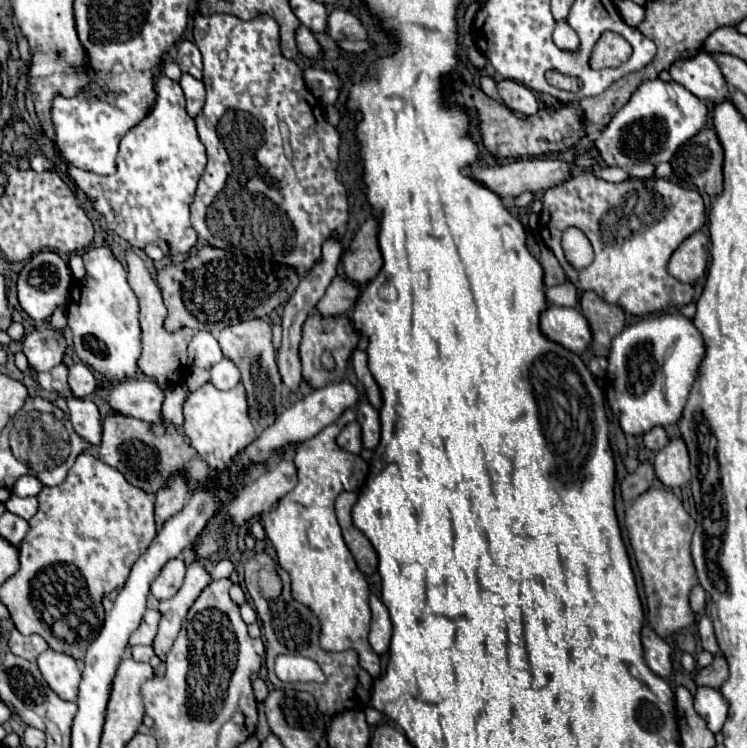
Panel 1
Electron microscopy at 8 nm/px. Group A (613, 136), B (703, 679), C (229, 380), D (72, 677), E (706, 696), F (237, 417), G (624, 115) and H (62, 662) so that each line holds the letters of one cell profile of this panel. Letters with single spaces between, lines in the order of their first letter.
A G
B
C
D H
E
F

